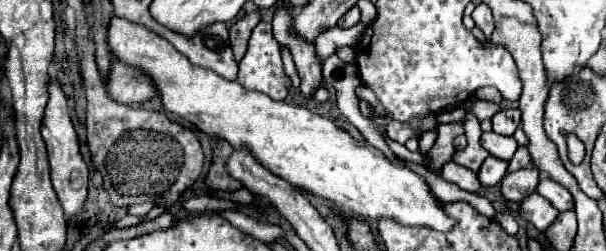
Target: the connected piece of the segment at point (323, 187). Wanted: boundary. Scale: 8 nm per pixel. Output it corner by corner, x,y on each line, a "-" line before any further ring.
112,17
108,45
118,61
136,65
154,79
166,111
190,121
210,137
220,135
220,139
228,139
234,149
248,147
266,169
294,187
376,221
388,217
400,225
428,227
438,233
448,233
456,225
456,221
446,215
444,203
432,193
424,177
402,163
390,161
370,143
362,145
354,141
330,119
302,105
244,91
238,81
228,81
214,71
192,65
164,37
136,23
128,23
126,19

